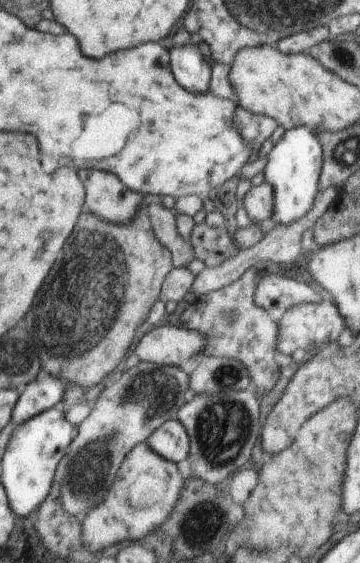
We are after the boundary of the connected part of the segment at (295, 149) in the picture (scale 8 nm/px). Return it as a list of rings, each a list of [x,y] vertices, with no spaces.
[[[298,126],[286,130],[278,143],[268,154],[268,162],[263,170],[264,179],[275,191],[272,221],[287,226],[302,219],[312,209],[319,192],[319,175],[323,162],[323,147],[319,137],[310,128]]]

